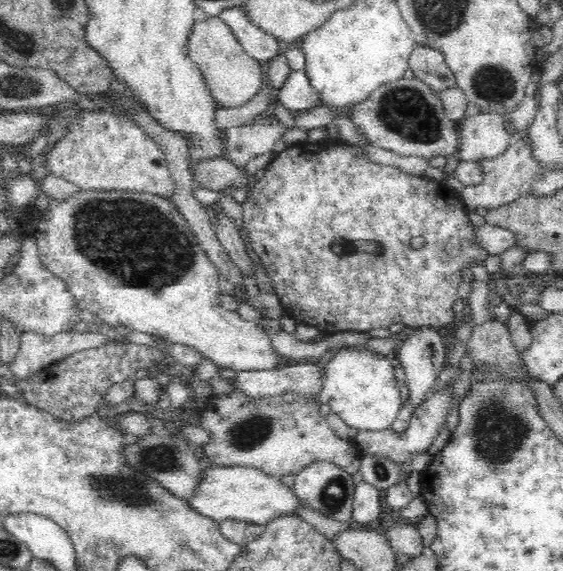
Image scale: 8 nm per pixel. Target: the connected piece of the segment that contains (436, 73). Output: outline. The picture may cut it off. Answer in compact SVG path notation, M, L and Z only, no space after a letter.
M418 44L411 52L409 67L415 78L427 83L435 91L456 85L455 74L439 50Z

